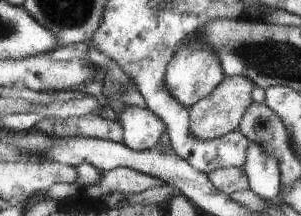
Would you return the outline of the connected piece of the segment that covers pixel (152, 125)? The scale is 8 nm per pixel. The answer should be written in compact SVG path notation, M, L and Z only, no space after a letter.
M123 106L118 113L118 122L122 126L122 144L133 151L154 149L165 124L148 108Z

